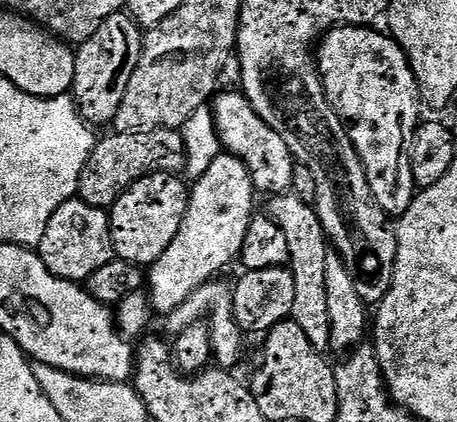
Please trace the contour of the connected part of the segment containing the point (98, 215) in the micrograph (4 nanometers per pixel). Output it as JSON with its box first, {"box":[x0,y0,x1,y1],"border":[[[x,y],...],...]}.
{"box":[38,199,113,282],"border":[[[79,199],[62,202],[50,223],[46,223],[46,235],[42,235],[38,252],[42,263],[46,263],[56,277],[64,281],[85,282],[95,269],[113,260],[108,213]]]}

